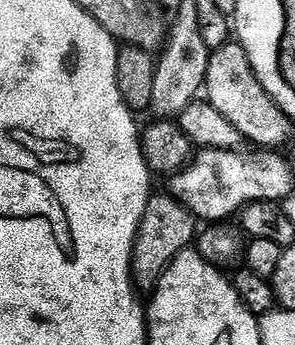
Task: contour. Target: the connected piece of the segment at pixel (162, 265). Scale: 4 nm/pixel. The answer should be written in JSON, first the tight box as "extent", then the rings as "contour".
{"extent":[131,193,197,291],"contour":[[[152,193],[151,199],[145,204],[145,216],[141,216],[139,231],[133,244],[131,257],[131,280],[136,291],[154,291],[156,284],[167,270],[167,265],[188,249],[196,241],[197,219],[191,211],[186,210],[170,193]]]}

